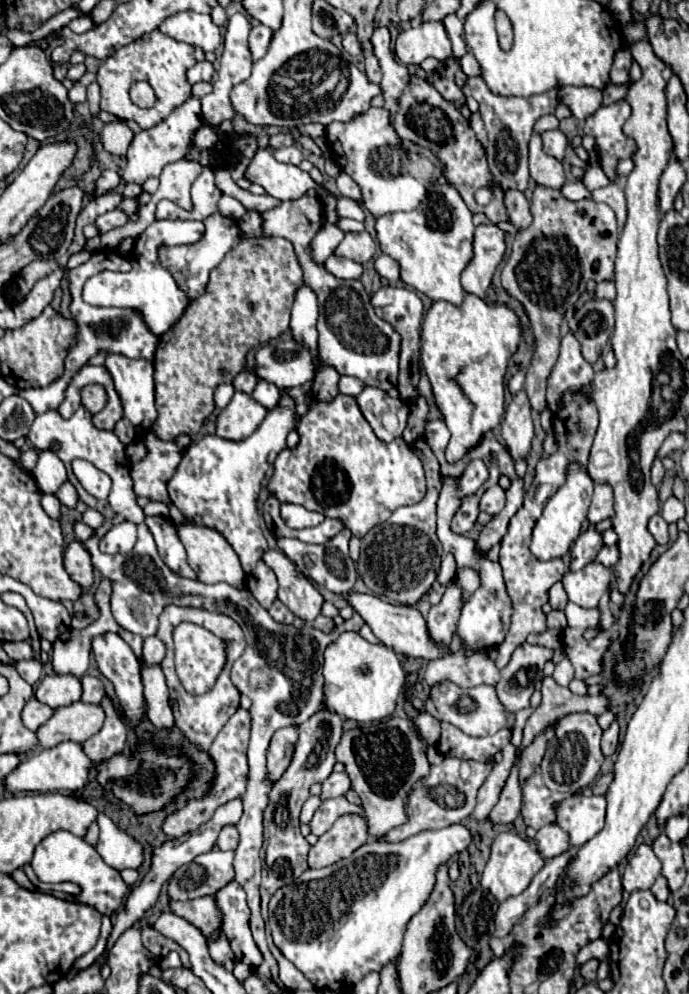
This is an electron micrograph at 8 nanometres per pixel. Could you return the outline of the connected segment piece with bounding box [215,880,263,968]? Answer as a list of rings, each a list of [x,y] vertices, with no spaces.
[[[233,880],[215,894],[215,902],[221,912],[221,930],[229,938],[229,944],[235,952],[235,960],[257,968],[263,962],[263,956],[251,936],[249,906],[243,888]]]

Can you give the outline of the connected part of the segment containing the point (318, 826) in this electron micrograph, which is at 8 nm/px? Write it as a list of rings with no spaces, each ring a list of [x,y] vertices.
[[[339,796],[335,800],[325,800],[321,804],[321,808],[315,812],[315,816],[311,820],[311,832],[317,836],[325,834],[333,826],[333,822],[343,814],[357,814],[357,816],[365,818],[365,812],[361,806],[355,806],[355,804],[347,802],[345,796]]]

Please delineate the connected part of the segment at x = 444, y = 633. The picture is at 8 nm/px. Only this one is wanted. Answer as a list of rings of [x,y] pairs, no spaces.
[[[451,582],[443,594],[443,600],[437,606],[431,606],[429,616],[427,616],[427,628],[435,642],[439,644],[451,642],[463,602],[465,602],[463,590],[455,582]]]

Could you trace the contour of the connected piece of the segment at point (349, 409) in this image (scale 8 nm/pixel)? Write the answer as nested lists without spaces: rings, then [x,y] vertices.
[[[339,394],[333,402],[315,402],[307,410],[307,414],[299,418],[297,432],[297,448],[283,450],[277,456],[273,476],[267,484],[269,494],[275,496],[281,504],[301,504],[307,510],[319,512],[327,518],[339,518],[345,524],[345,528],[353,532],[353,536],[363,538],[373,526],[383,524],[395,508],[413,506],[425,498],[425,470],[421,460],[415,456],[413,448],[405,444],[403,438],[395,438],[389,444],[381,442],[359,412],[357,400],[353,396]]]

